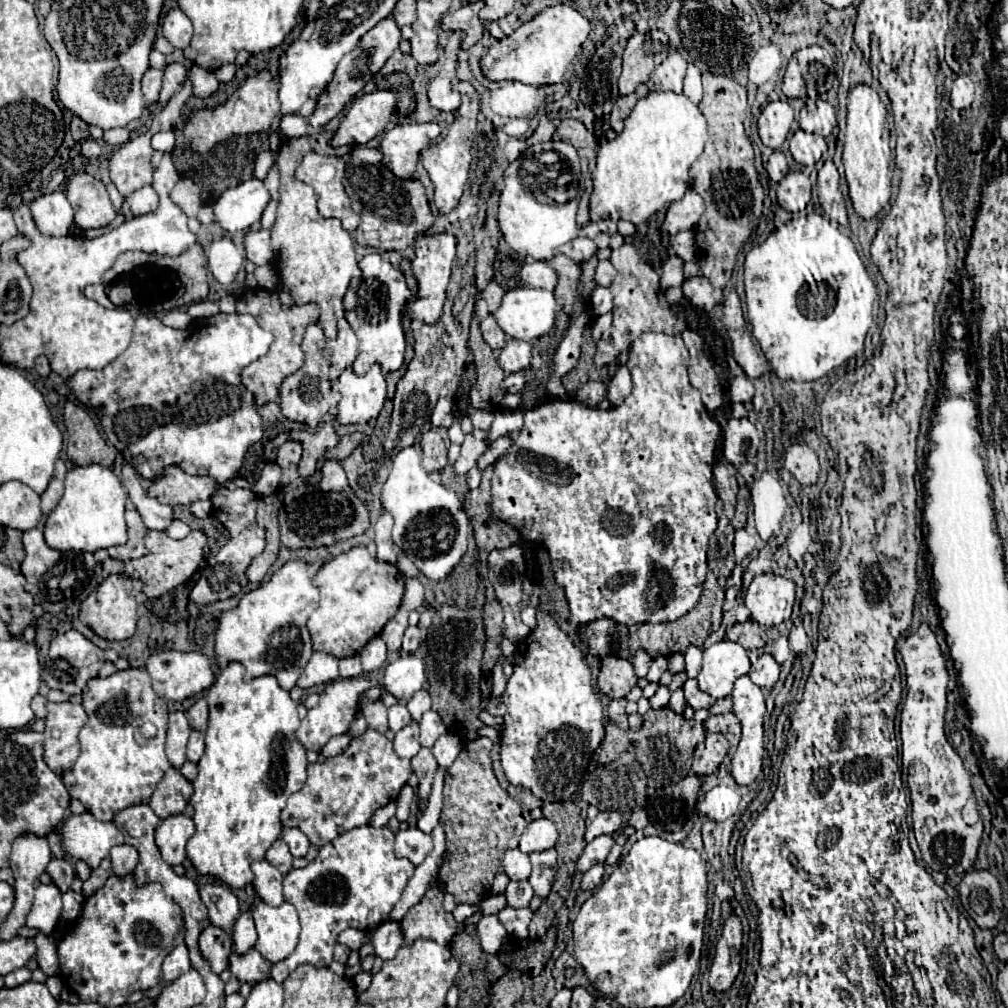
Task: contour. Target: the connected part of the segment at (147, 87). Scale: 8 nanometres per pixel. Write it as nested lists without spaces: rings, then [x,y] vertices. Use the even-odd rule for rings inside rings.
[[[149,68],[143,76],[143,94],[145,94],[145,102],[147,104],[153,104],[159,100],[159,92],[161,92],[161,78],[163,78],[163,72],[161,70],[155,70],[155,68]]]

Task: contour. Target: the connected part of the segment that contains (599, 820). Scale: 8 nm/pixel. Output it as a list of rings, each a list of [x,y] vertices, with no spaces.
[[[599,812],[595,820],[587,822],[585,842],[593,842],[601,834],[617,834],[621,828],[621,814],[619,812]]]

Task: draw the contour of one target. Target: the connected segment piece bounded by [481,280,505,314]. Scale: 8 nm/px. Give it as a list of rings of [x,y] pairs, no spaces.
[[[493,280],[493,282],[489,282],[489,286],[481,292],[481,298],[487,302],[487,308],[489,308],[489,312],[493,314],[499,306],[501,306],[501,298],[503,298],[503,288]]]

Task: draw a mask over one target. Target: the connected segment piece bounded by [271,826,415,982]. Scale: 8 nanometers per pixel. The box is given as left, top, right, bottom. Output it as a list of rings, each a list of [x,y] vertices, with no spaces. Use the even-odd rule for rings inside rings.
[[[353,828],[319,850],[319,856],[305,868],[291,870],[283,880],[283,896],[295,906],[301,920],[301,936],[295,952],[273,964],[271,978],[283,982],[299,964],[327,968],[333,960],[333,946],[345,928],[373,930],[389,918],[415,866],[393,854],[395,834],[387,828]]]

